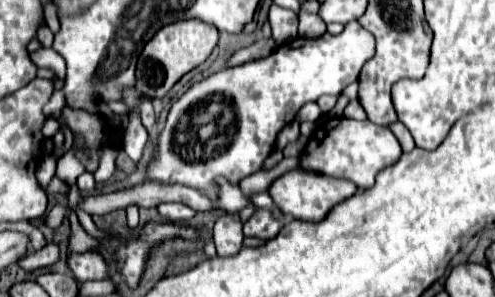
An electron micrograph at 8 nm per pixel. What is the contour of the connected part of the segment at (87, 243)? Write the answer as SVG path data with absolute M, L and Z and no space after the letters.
M75 213L69 215L70 228L73 230L71 234L71 244L69 244L69 250L71 252L87 252L87 250L93 250L97 246L97 240L91 238L79 224L79 220Z

